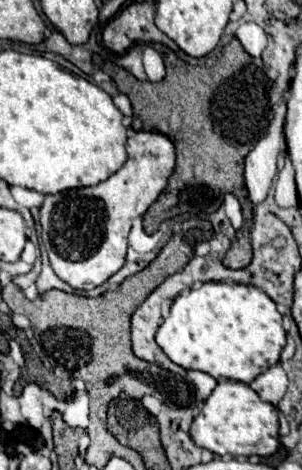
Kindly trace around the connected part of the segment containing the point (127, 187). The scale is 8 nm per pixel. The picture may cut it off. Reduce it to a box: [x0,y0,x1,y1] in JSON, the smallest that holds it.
[39,132,175,290]

